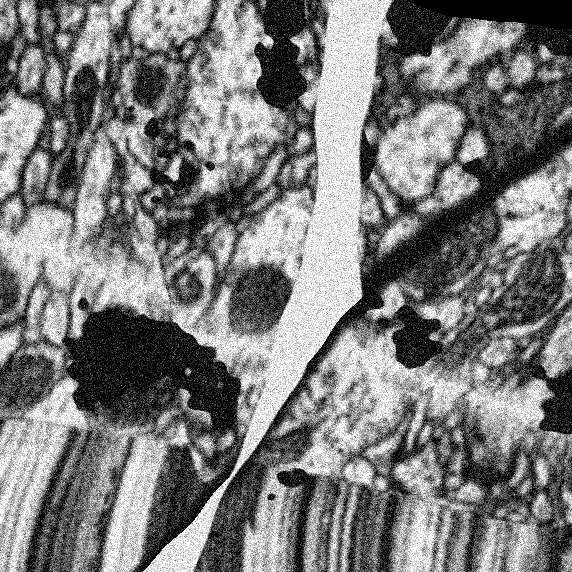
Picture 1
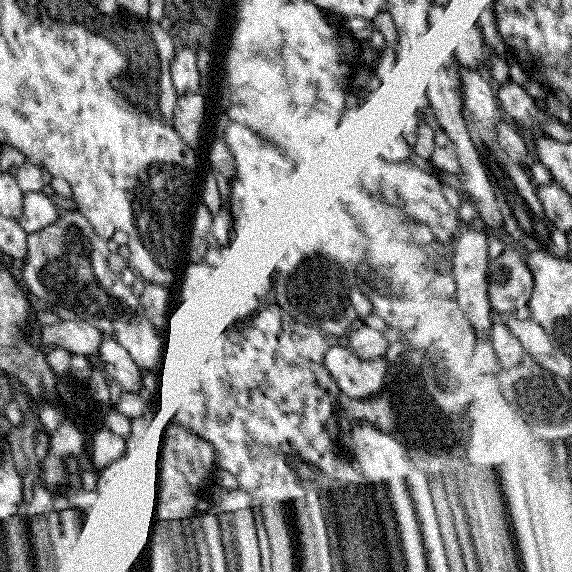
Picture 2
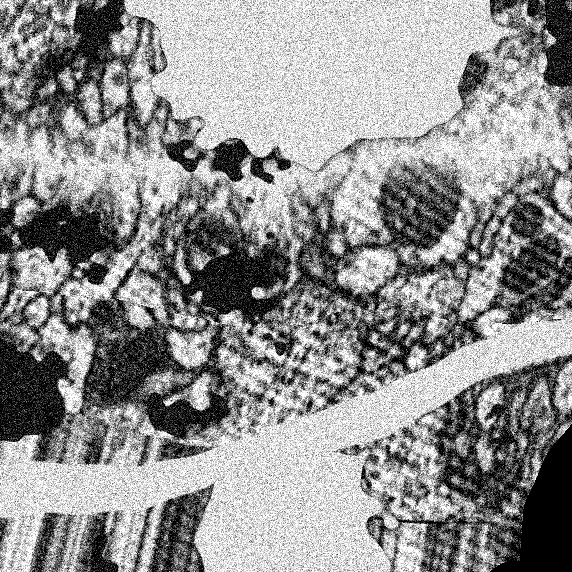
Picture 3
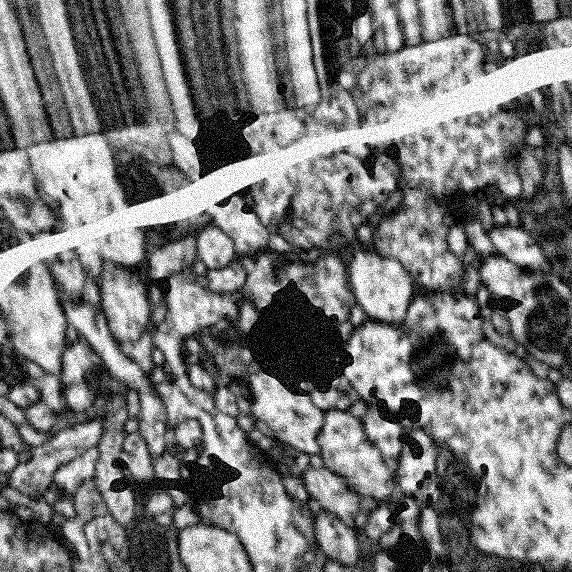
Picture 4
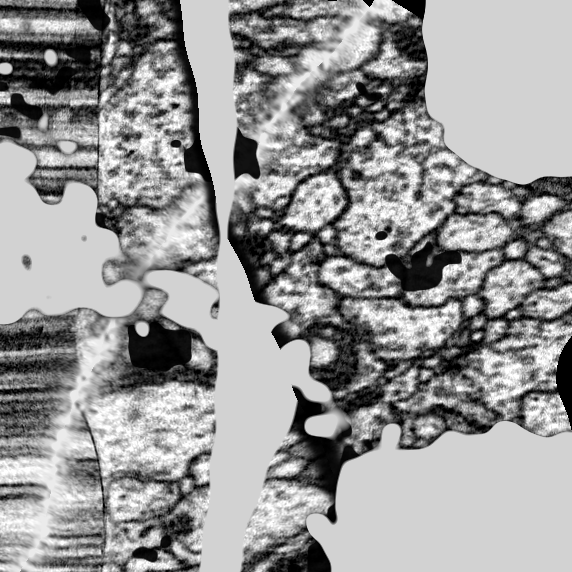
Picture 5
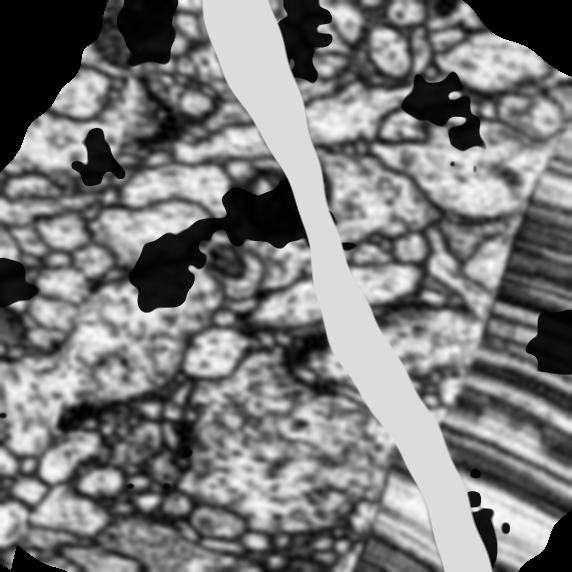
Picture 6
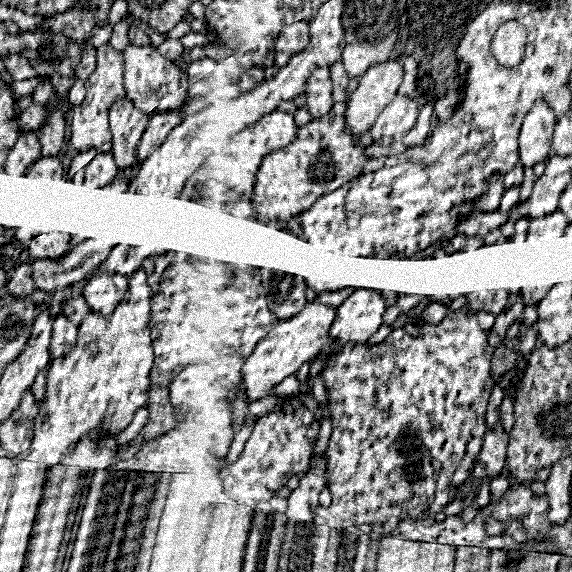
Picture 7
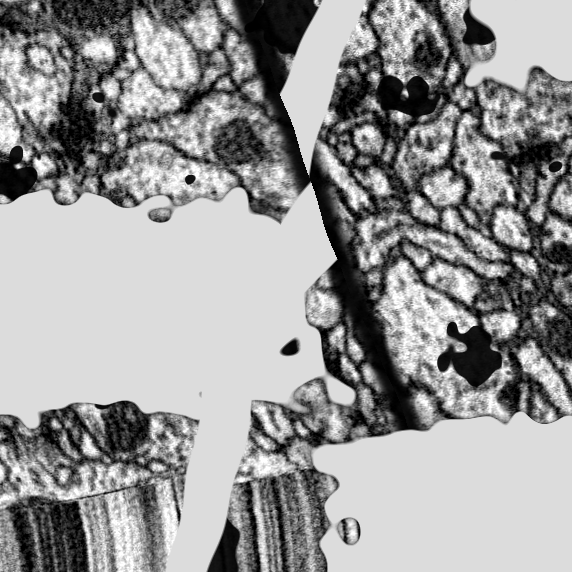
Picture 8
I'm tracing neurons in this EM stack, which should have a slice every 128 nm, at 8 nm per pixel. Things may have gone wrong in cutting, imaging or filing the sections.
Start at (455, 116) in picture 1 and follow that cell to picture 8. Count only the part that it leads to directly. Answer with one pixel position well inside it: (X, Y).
(215, 127)

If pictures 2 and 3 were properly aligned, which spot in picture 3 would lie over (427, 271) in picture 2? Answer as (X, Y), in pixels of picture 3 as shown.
(161, 251)

